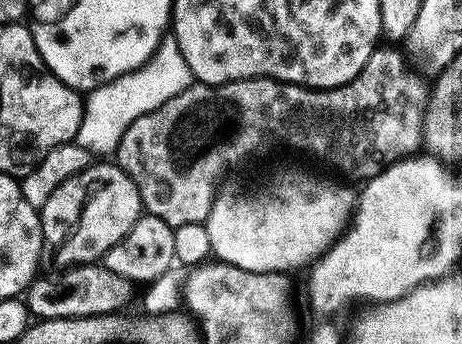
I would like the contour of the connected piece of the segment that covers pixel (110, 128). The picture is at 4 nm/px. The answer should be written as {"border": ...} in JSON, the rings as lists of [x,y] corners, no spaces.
{"border":[[[165,35],[157,46],[156,53],[143,66],[114,78],[108,84],[99,84],[87,93],[75,144],[82,146],[96,158],[107,157],[104,156],[107,152],[108,155],[115,153],[122,134],[126,134],[126,130],[130,130],[130,126],[138,122],[142,114],[158,110],[158,106],[185,92],[192,83],[194,83],[192,71],[190,66],[186,66],[186,58],[182,58],[182,50],[178,50],[175,36]]]}

